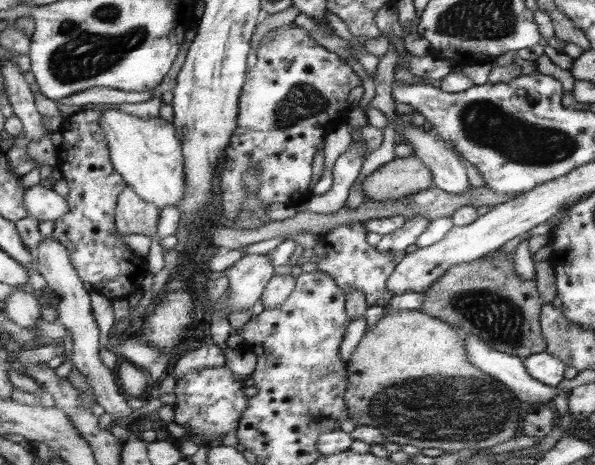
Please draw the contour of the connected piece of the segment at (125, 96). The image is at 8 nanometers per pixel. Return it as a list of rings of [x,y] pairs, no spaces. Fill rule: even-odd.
[[[90,87],[70,95],[68,98],[58,99],[63,105],[85,105],[88,103],[143,103],[151,99],[154,89],[149,91],[119,91],[113,87]]]

